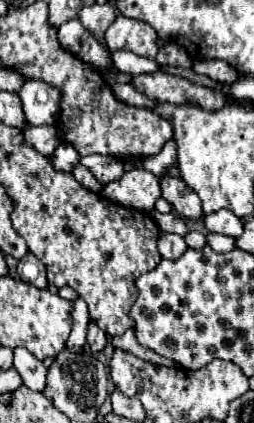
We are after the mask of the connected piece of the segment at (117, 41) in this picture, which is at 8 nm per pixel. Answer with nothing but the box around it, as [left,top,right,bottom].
[105,16,159,58]

